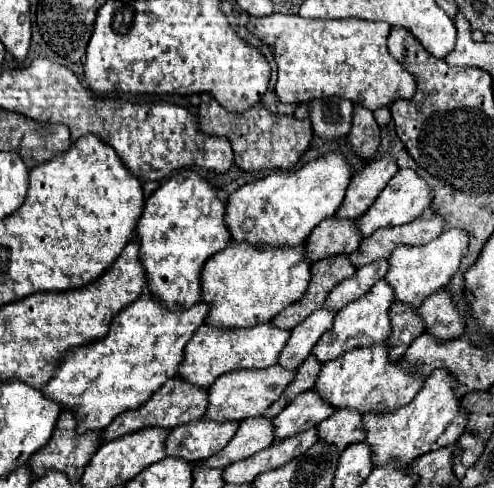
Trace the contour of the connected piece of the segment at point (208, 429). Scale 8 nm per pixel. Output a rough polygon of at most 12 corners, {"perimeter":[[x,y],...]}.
{"perimeter":[[240,422],[176,426],[166,452],[198,462],[218,454]]}

